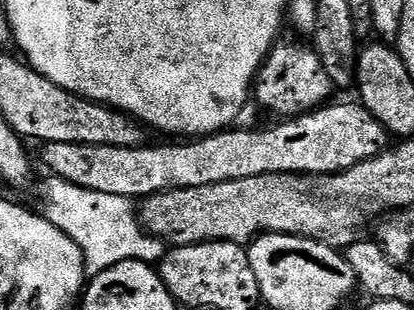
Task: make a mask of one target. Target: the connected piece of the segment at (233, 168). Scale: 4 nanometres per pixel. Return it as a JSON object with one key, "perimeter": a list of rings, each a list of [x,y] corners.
{"perimeter":[[[333,103],[301,116],[282,119],[274,128],[234,127],[188,142],[150,143],[140,148],[71,142],[45,144],[45,164],[52,175],[69,184],[83,186],[83,190],[99,190],[99,194],[115,194],[133,200],[158,196],[176,188],[215,186],[219,182],[256,176],[332,176],[367,158],[375,158],[390,147],[388,130],[364,104]]]}

